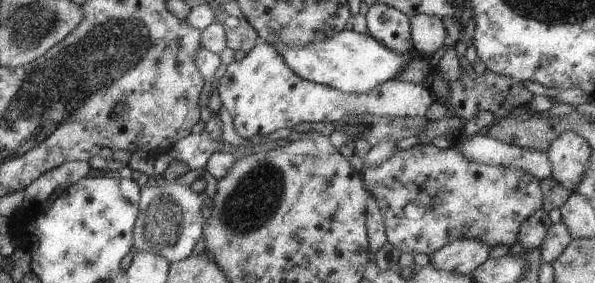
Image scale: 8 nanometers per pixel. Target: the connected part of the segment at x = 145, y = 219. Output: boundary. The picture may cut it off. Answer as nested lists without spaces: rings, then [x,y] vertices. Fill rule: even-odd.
[[[169,181],[165,186],[141,188],[141,213],[135,226],[135,249],[138,252],[155,252],[162,255],[170,263],[184,260],[191,256],[197,241],[203,235],[206,223],[201,214],[203,199],[189,186],[184,186],[177,181]]]

